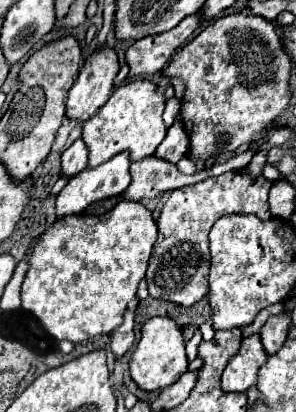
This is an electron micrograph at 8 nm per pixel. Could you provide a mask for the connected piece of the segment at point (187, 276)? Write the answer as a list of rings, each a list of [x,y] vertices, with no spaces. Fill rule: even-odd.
[[[226,172],[174,190],[158,218],[158,240],[152,248],[150,266],[146,272],[150,296],[176,302],[180,306],[192,306],[204,298],[208,294],[208,232],[212,224],[220,216],[228,214],[254,214],[260,220],[272,218],[268,208],[268,192],[272,184],[272,180],[262,176]]]

